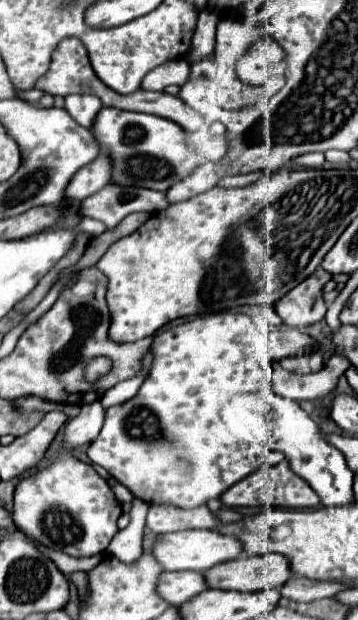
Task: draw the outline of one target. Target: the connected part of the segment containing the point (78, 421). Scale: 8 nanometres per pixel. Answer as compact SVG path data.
M99 400L91 404L83 404L81 412L67 422L67 428L64 430L64 444L67 444L67 448L89 444L101 432L103 418L105 418L105 408L101 406Z

